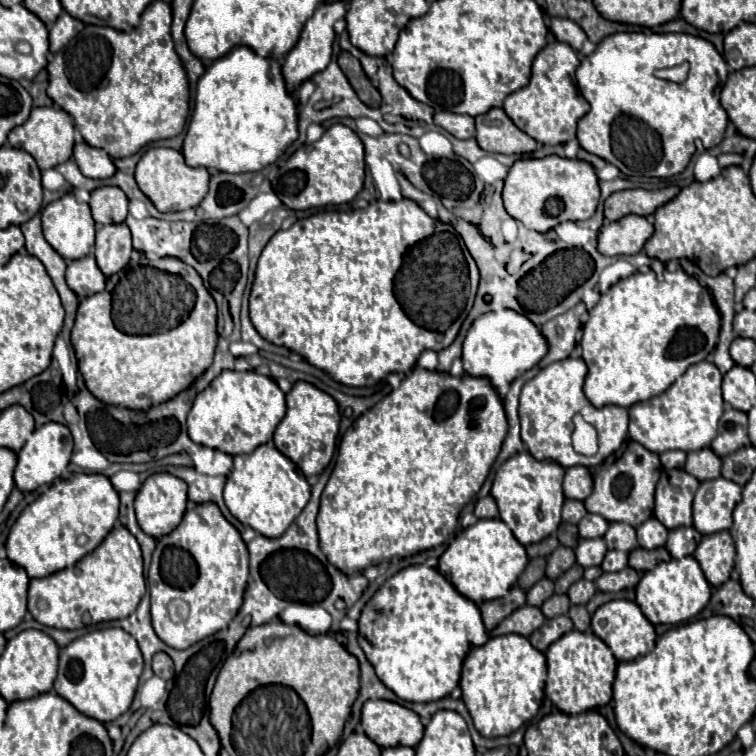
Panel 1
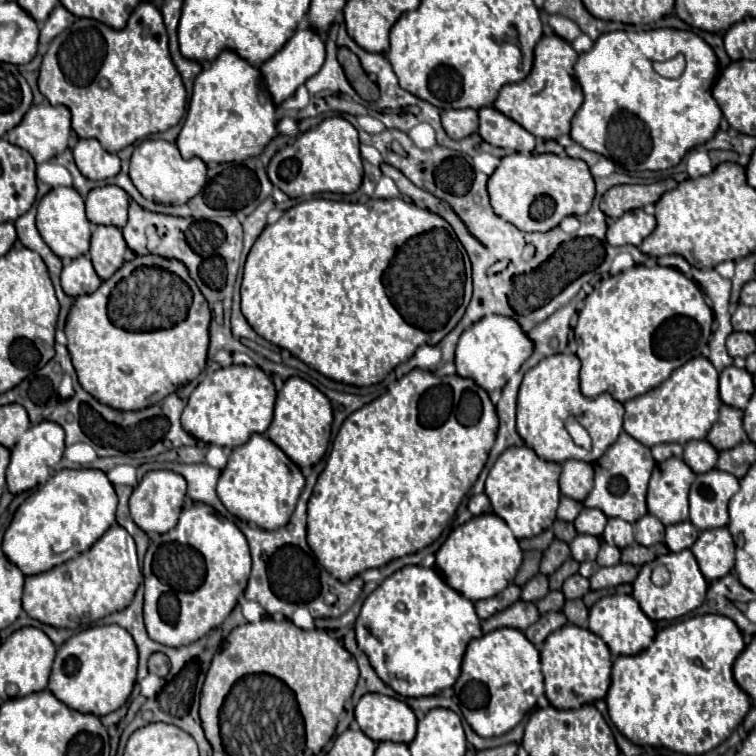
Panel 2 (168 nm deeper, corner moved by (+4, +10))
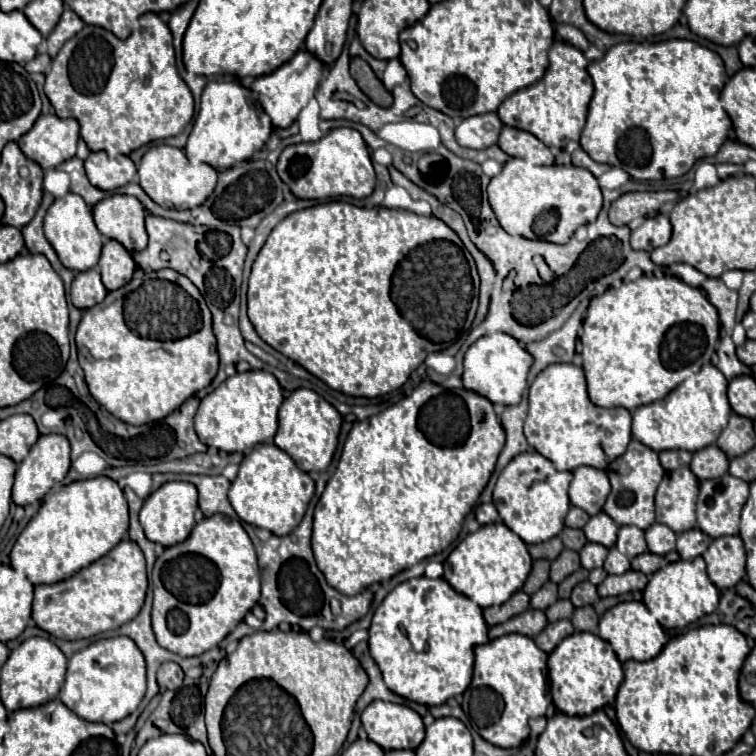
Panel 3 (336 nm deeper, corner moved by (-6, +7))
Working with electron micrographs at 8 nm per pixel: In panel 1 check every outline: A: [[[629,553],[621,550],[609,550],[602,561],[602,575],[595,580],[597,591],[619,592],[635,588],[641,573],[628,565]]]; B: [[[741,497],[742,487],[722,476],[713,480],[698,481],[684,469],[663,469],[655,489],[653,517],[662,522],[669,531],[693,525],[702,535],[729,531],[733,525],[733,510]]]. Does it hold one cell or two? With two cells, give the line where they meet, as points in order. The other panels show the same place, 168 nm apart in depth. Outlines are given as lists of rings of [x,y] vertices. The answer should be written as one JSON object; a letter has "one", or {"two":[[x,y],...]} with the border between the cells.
{"A":{"two":[[627,564],[617,571],[603,572]]},"B":{"two":[[701,481],[692,499],[693,524]]}}

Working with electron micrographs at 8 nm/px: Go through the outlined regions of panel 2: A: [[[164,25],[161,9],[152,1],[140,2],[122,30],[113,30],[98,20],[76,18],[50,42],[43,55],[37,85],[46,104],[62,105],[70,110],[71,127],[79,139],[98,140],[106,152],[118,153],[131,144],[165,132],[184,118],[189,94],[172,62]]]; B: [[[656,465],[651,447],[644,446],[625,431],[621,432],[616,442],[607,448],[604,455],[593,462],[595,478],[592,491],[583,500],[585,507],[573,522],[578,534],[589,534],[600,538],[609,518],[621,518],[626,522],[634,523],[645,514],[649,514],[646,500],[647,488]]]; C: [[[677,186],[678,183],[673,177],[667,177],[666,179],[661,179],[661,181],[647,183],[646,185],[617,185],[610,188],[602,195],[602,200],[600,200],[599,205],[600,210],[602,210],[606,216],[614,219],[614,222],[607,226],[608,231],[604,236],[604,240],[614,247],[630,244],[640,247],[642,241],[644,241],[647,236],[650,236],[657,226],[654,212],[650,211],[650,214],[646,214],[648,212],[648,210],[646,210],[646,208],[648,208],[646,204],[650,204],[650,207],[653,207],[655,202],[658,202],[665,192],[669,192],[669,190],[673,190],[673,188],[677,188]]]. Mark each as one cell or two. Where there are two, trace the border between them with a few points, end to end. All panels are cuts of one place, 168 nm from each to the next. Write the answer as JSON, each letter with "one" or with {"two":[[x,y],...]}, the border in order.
{"A":"one","B":{"two":[[585,507],[597,507],[608,519]]},"C":{"two":[[645,209],[641,207],[630,209],[614,219]]}}

